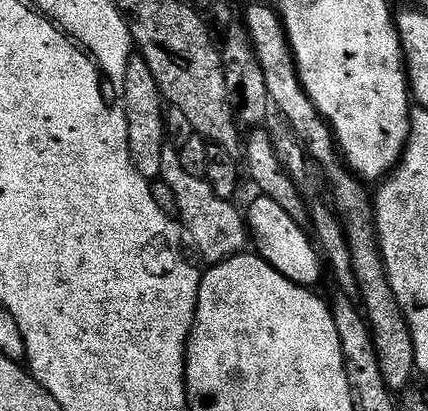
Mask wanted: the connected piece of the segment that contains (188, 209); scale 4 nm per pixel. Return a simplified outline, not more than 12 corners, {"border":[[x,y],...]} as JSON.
{"border":[[162,152],[159,181],[207,265],[245,251],[250,232],[229,199]]}

